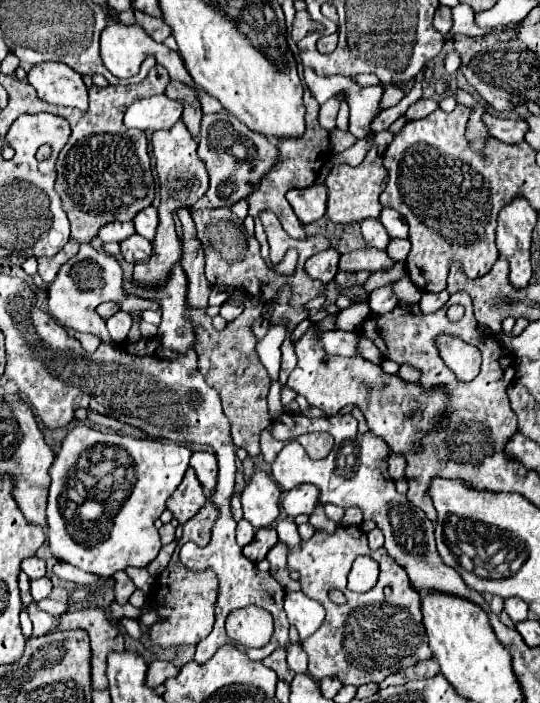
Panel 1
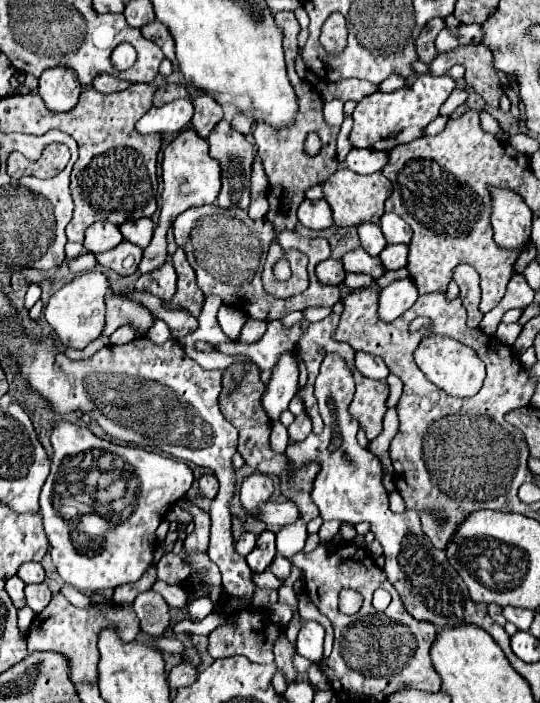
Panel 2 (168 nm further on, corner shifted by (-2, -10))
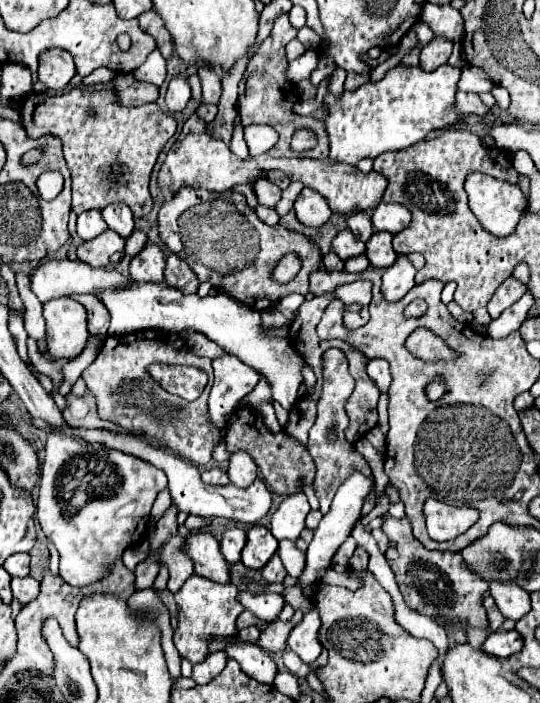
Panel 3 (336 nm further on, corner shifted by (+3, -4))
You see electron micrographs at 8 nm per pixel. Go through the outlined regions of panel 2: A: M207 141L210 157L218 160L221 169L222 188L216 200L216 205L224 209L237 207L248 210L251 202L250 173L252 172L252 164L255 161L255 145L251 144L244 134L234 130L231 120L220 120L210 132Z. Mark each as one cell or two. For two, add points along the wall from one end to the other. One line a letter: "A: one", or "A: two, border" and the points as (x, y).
A: one

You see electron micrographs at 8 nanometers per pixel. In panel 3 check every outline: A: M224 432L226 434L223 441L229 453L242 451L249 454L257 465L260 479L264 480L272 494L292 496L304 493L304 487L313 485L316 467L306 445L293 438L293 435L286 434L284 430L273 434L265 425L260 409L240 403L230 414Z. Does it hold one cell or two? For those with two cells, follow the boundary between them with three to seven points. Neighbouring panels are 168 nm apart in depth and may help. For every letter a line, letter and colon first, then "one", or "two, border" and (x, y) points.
A: one

